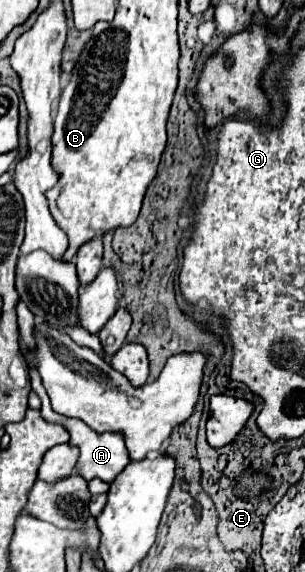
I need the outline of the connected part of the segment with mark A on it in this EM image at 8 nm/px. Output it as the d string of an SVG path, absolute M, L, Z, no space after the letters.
M29 371L29 375L31 375L33 391L39 395L39 399L43 399L41 417L43 417L45 421L49 421L49 423L63 425L63 427L69 431L69 435L71 435L69 443L71 443L71 445L77 445L77 447L81 449L81 455L79 455L79 461L77 461L75 469L77 469L87 481L91 481L93 477L99 477L99 479L103 479L105 483L111 483L111 481L115 479L115 475L119 475L119 471L123 471L125 465L131 461L129 455L127 455L125 443L123 443L123 435L119 435L119 433L95 433L95 431L91 431L83 421L71 419L71 417L65 417L65 415L59 415L57 411L51 411L51 403L49 403L49 399L47 399L47 391L43 391L43 387L41 387L41 377L39 377L39 373Z

